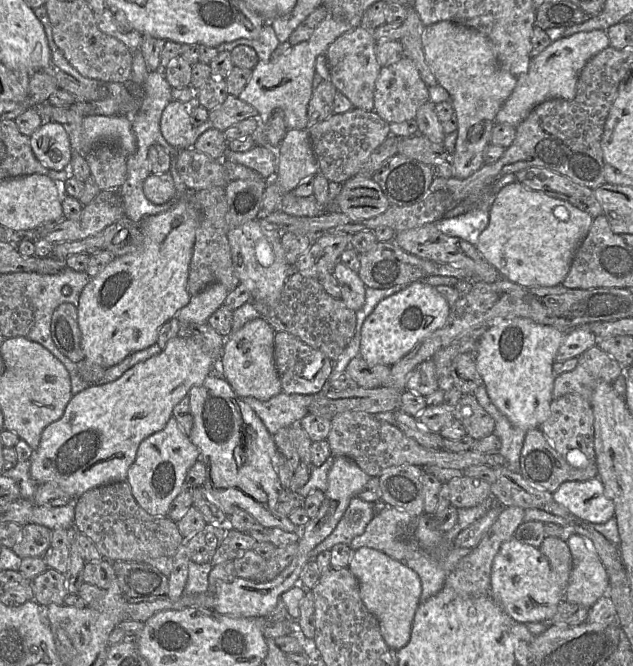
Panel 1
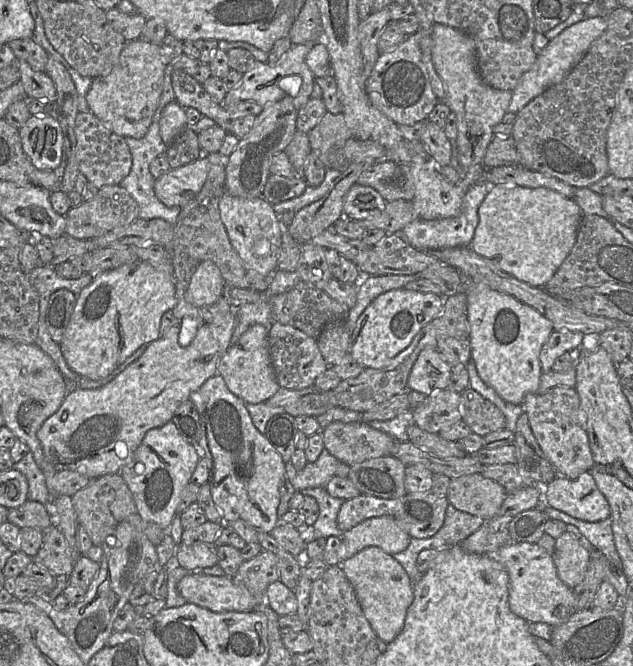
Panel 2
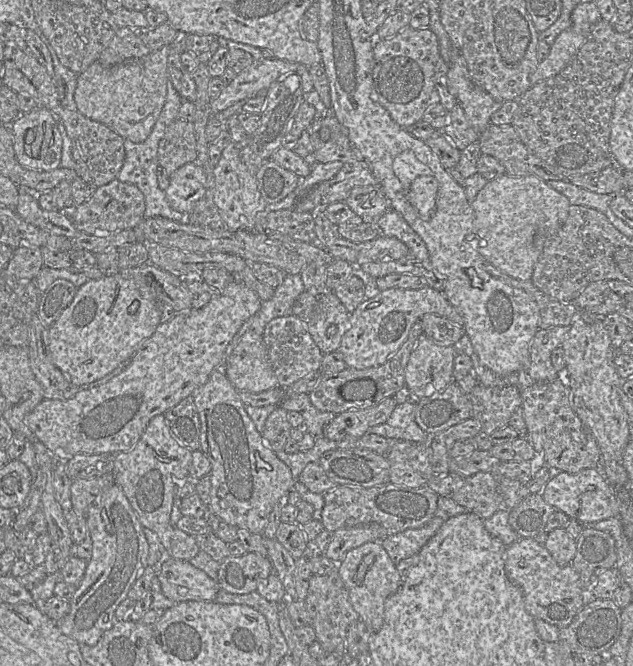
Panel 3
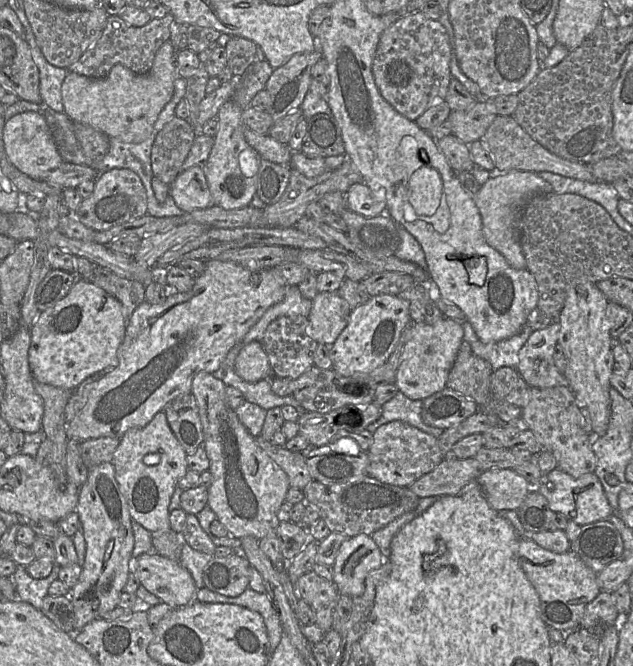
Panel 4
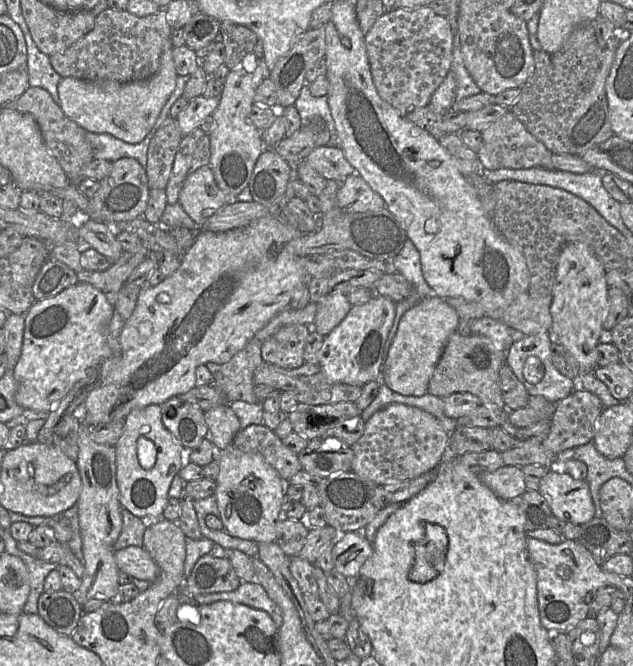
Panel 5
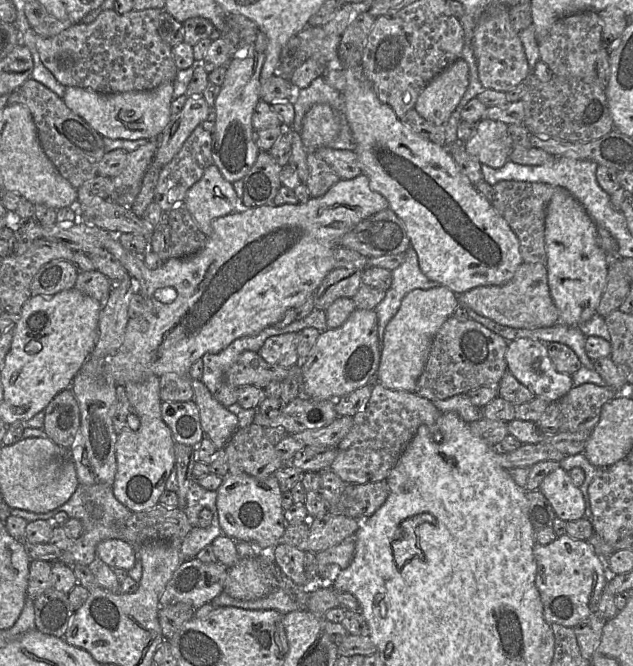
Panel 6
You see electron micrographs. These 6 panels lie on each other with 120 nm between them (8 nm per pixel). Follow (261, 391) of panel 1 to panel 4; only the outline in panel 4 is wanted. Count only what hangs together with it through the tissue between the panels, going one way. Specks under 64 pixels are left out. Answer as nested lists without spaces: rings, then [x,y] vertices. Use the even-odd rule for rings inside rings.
[[[261,342],[245,345],[235,360],[236,373],[250,383],[273,377],[272,368]]]

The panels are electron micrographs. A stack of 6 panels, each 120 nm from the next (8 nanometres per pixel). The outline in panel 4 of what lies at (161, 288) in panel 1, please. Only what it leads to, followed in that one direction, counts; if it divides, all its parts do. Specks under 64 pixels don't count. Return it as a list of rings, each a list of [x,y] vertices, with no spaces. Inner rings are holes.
[[[78,279],[69,293],[53,307],[39,313],[30,328],[28,351],[30,371],[35,381],[74,391],[86,378],[118,364],[118,349],[124,339],[127,319],[121,303],[95,284]]]

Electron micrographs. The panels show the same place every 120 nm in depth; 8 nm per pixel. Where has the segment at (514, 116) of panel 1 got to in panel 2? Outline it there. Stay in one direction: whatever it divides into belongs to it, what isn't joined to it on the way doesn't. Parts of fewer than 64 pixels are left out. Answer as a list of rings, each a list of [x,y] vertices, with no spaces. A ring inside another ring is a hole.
[[[594,17],[583,19],[566,28],[549,41],[548,45],[537,56],[531,69],[522,75],[516,88],[512,91],[512,98],[507,112],[518,114],[531,100],[541,95],[549,87],[562,82],[570,70],[585,55],[592,42],[607,29],[606,18]]]

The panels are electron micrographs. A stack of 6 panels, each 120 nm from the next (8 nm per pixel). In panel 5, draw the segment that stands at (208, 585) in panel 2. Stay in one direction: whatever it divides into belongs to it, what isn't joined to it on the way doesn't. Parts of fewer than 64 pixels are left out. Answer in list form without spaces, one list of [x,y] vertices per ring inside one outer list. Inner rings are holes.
[[[129,546],[114,553],[117,567],[133,578],[154,582],[160,570],[156,562],[143,547]]]

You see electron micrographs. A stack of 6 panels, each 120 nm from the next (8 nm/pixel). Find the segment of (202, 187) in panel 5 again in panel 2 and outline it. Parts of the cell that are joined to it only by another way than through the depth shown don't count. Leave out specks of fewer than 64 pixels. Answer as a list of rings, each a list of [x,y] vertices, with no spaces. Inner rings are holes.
[[[219,153],[202,155],[196,161],[178,168],[169,169],[167,173],[154,182],[156,197],[167,207],[183,208],[202,189],[212,163],[227,164],[227,158]]]

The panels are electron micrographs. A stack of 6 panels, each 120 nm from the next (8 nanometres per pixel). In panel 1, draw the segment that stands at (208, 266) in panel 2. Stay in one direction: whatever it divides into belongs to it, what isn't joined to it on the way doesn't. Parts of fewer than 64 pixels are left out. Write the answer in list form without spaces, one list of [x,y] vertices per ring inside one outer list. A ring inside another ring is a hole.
[[[212,283],[191,296],[189,303],[175,315],[180,321],[179,336],[189,336],[192,324],[208,323],[209,317],[224,304],[228,292],[223,284]]]

